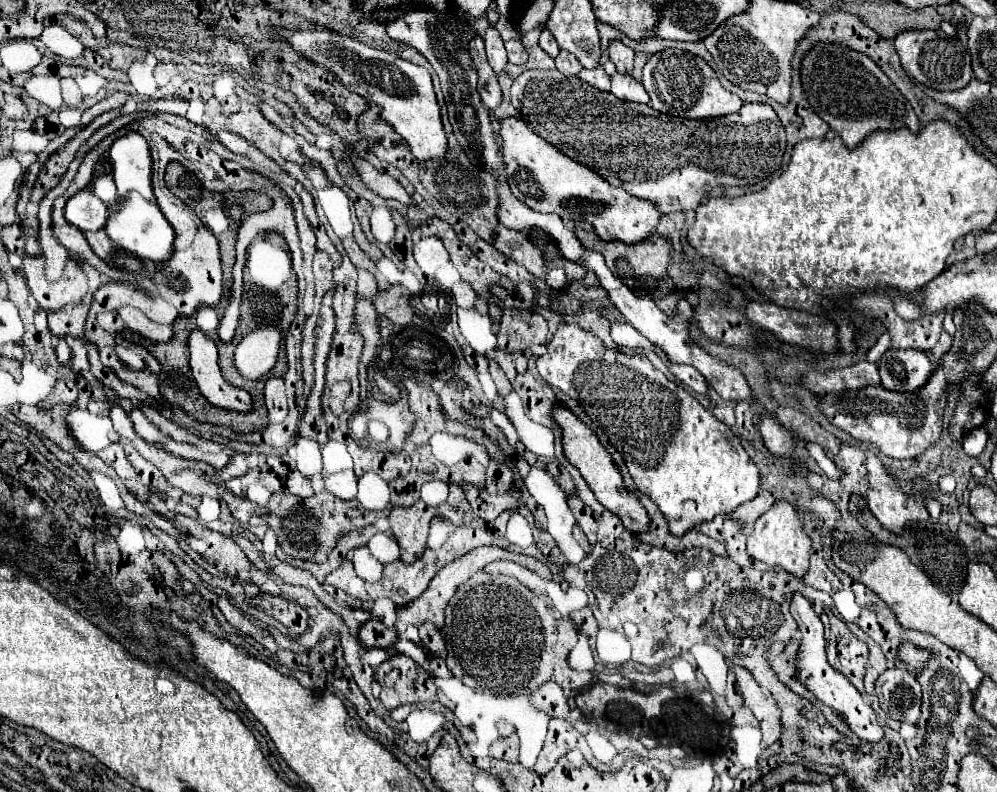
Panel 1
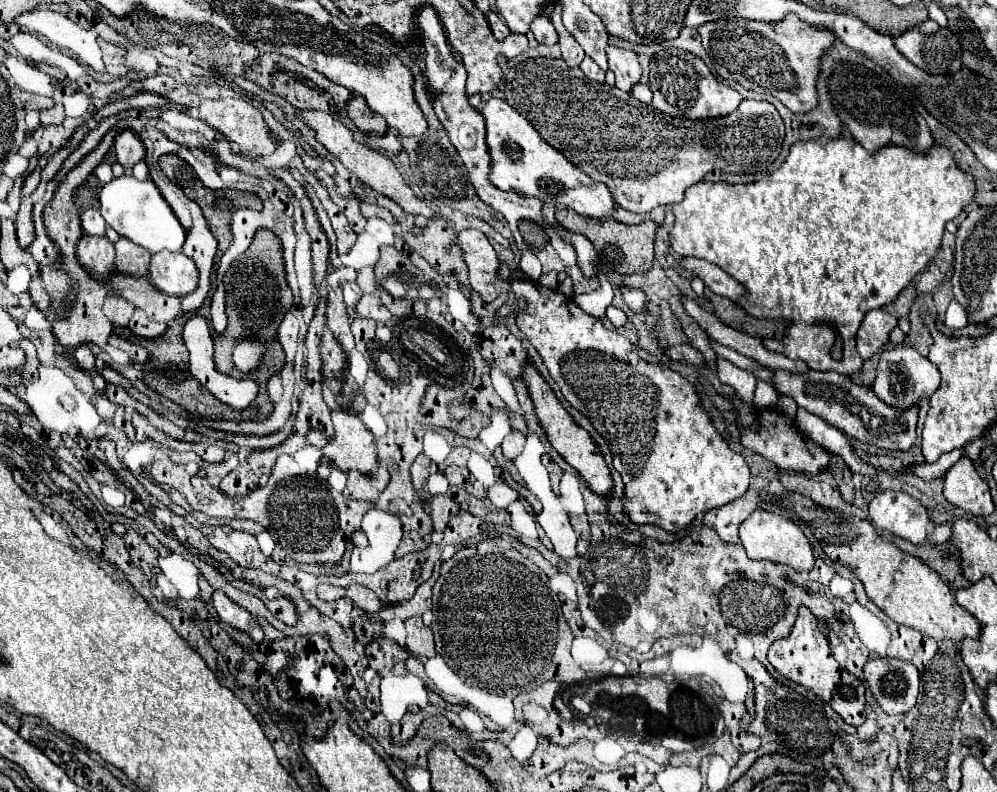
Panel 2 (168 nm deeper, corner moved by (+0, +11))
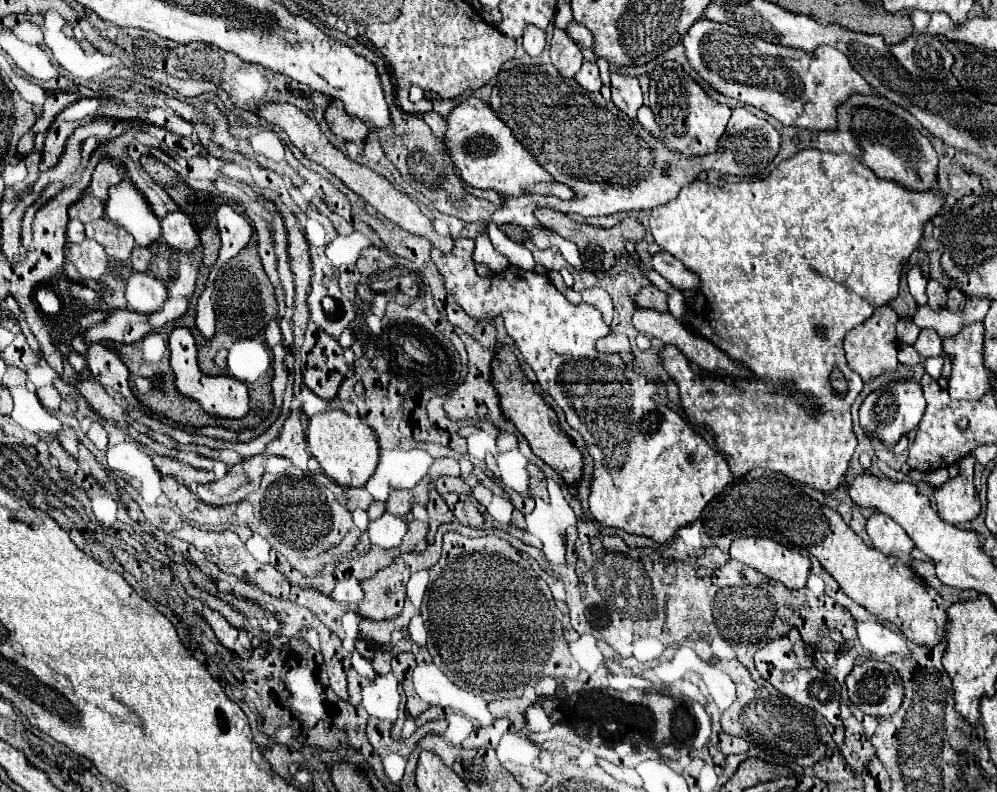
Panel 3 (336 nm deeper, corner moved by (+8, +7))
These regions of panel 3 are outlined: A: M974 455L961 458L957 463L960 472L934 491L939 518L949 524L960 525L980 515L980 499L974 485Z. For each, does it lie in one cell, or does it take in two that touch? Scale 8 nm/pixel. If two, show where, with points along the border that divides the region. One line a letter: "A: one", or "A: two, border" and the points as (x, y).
A: one

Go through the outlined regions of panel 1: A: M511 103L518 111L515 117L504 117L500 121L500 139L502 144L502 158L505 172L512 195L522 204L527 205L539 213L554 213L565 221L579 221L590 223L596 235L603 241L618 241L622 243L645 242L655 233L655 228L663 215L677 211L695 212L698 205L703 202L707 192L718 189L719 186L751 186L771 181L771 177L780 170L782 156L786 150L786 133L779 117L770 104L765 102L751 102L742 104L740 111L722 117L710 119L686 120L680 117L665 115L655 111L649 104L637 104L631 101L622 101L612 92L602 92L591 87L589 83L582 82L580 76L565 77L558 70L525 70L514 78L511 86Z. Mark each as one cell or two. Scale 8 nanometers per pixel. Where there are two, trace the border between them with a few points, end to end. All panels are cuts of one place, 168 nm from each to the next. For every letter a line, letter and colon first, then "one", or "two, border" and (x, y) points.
A: two, border (517, 116), (559, 151), (591, 168), (610, 184), (649, 200), (663, 214)

